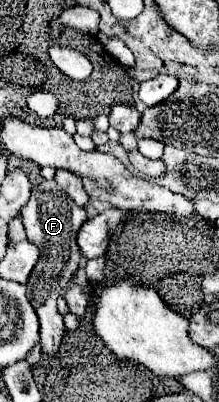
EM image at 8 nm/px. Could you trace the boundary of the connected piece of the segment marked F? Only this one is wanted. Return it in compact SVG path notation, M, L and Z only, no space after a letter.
M45 180L33 188L31 198L21 208L19 218L23 220L29 242L35 242L35 246L39 246L39 260L27 280L27 298L31 298L31 306L35 308L39 318L43 354L55 356L65 332L63 316L57 312L55 300L59 298L63 288L67 288L67 284L71 282L71 276L79 268L81 250L77 246L77 232L87 220L87 212L75 206L75 202L71 202L71 198L67 198L67 194L63 194L63 190L55 186L55 180Z

